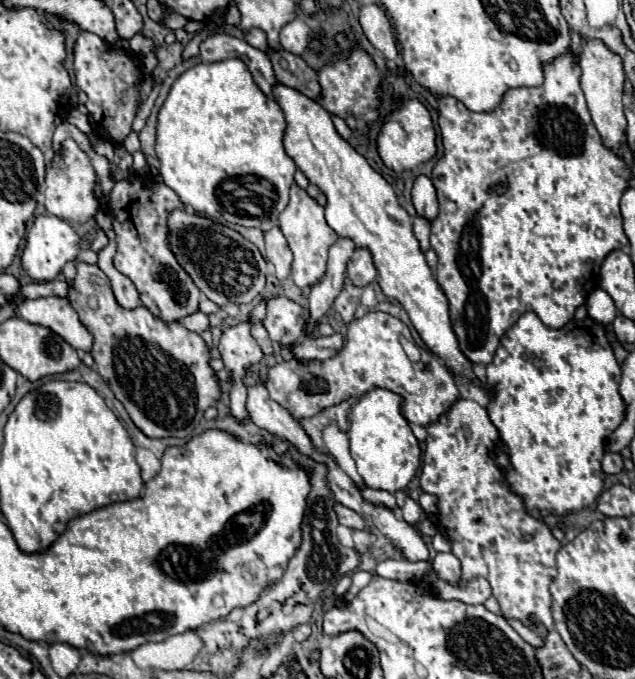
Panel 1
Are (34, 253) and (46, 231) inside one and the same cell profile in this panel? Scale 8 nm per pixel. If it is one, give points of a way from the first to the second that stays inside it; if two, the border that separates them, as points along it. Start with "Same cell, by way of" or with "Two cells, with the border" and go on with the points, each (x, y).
Same cell, by way of (53, 247)

